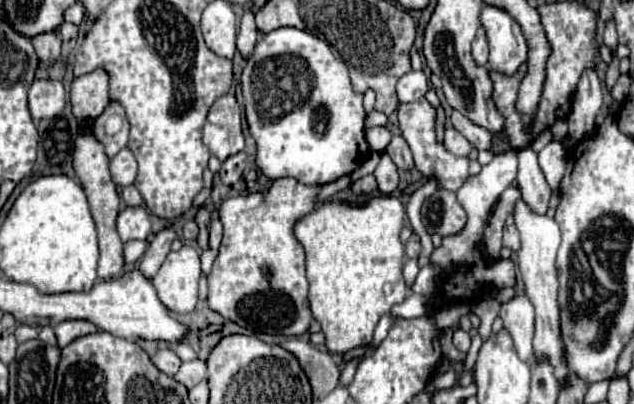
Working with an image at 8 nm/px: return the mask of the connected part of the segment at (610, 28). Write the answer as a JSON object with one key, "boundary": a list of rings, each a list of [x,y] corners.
{"boundary":[[[609,18],[609,20],[607,20],[605,34],[603,34],[603,42],[605,42],[611,50],[615,50],[615,48],[617,48],[617,28],[615,28],[613,18]]]}

